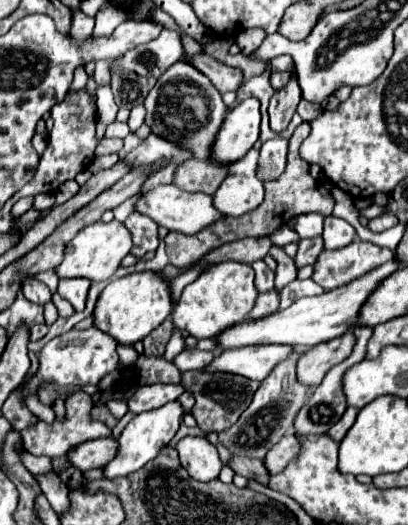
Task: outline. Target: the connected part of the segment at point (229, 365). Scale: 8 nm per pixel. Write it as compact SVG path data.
M252 345L242 349L228 349L218 353L208 371L226 371L250 377L254 381L264 381L270 375L270 369L278 365L278 361L286 361L290 353L300 353L300 349L292 345Z

